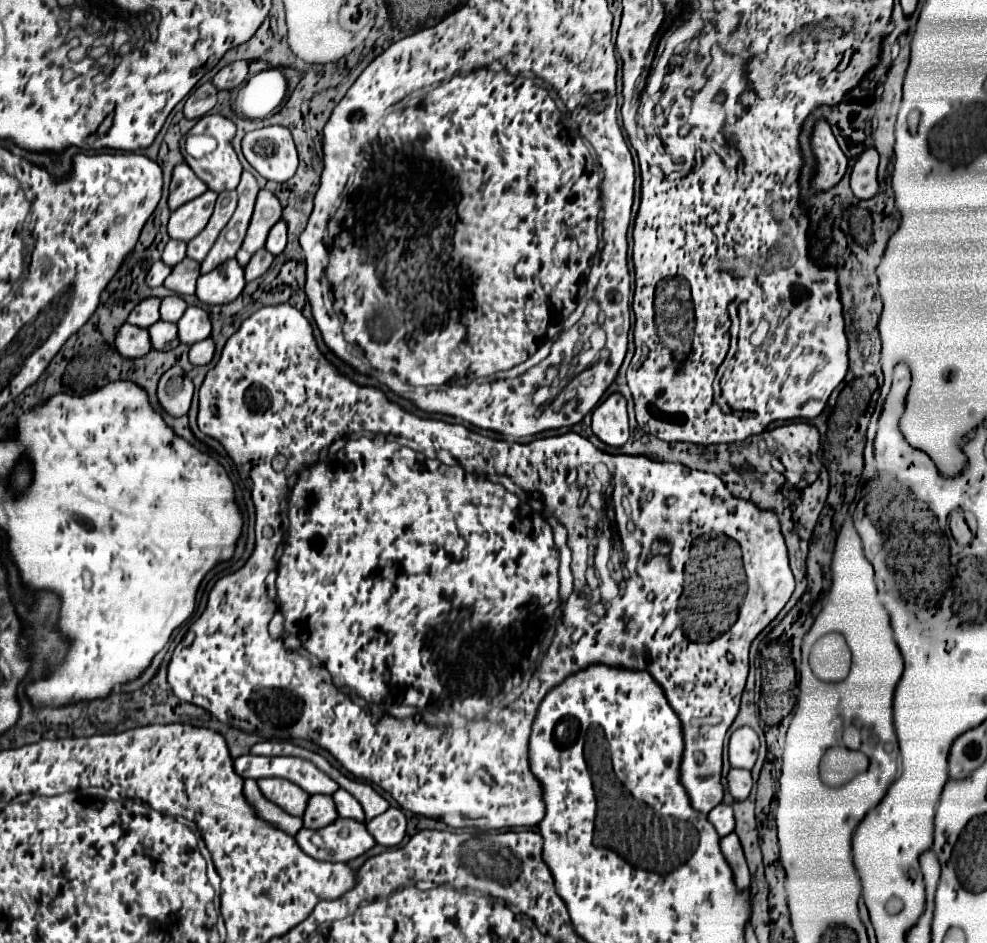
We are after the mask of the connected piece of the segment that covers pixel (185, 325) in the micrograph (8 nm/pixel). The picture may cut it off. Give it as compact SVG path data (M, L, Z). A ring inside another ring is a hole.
M188 306L176 326L178 326L178 340L188 346L210 336L210 318L198 306Z

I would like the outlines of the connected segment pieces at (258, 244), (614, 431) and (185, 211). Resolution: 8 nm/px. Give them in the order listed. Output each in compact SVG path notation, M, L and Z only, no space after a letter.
M260 190L258 194L258 200L256 200L256 208L254 208L254 216L250 220L250 228L248 228L248 234L244 238L244 244L242 248L238 250L236 254L236 260L238 264L244 268L250 258L260 250L264 248L266 244L266 236L270 232L270 228L282 218L282 206L278 202L278 198L268 192L268 190Z
M620 392L610 394L592 414L592 430L594 434L610 444L622 446L630 432L628 432L628 412L626 412L626 398Z
M206 190L202 196L186 202L186 204L182 204L182 208L174 210L170 216L170 222L168 222L170 238L188 242L194 236L198 236L212 216L216 196L218 196L216 192Z

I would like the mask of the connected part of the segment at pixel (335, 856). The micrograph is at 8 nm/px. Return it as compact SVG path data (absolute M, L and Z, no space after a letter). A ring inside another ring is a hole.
M338 818L330 826L320 828L320 830L302 828L294 838L308 856L312 856L316 860L324 860L324 862L348 862L348 860L364 854L366 850L370 850L376 844L374 838L368 834L364 822L346 820L346 818ZM342 828L348 828L348 836L340 836ZM314 832L322 836L324 848L318 848L312 844L310 838Z

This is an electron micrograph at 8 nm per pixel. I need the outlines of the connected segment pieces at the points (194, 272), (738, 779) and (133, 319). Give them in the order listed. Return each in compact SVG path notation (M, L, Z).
M184 258L180 264L172 268L164 286L176 294L194 294L198 276L200 276L200 264L190 258Z
M732 768L726 776L728 780L728 790L732 794L734 800L746 800L748 794L750 794L750 788L752 788L752 776L750 776L750 770L738 770L738 768Z
M146 298L142 300L128 316L128 322L140 328L150 328L154 322L160 320L158 314L158 306L160 306L160 298Z

